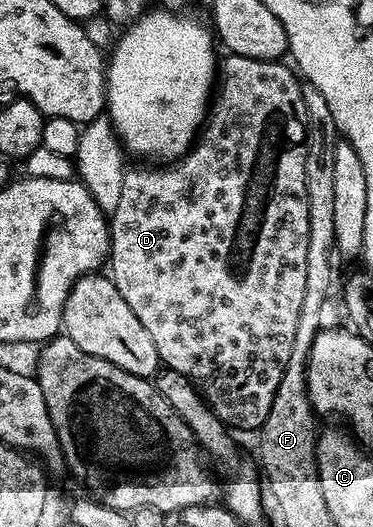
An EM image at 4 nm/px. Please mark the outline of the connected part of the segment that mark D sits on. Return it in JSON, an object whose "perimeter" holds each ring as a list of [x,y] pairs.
{"perimeter":[[[227,54],[227,55],[226,55],[226,56],[225,56],[225,58],[226,58],[226,60],[224,60],[224,61],[223,61],[223,63],[222,63],[222,60],[221,60],[221,62],[219,62],[219,63],[218,63],[218,64],[217,64],[217,67],[216,67],[216,94],[215,94],[215,95],[214,95],[214,96],[213,96],[213,99],[212,99],[212,102],[211,102],[211,104],[210,104],[210,106],[209,106],[209,108],[208,108],[208,114],[207,114],[207,117],[206,117],[206,121],[205,121],[205,124],[204,124],[204,126],[203,126],[203,127],[202,127],[202,128],[201,128],[201,130],[199,130],[199,132],[198,132],[198,134],[197,134],[197,136],[196,136],[196,138],[195,138],[195,140],[194,140],[194,146],[193,146],[193,147],[191,147],[191,148],[190,148],[190,150],[189,150],[189,151],[187,151],[187,152],[186,152],[186,154],[185,154],[185,155],[183,155],[183,156],[182,156],[182,158],[181,158],[181,159],[176,159],[176,160],[173,160],[173,161],[170,161],[170,162],[167,162],[167,163],[166,163],[166,164],[165,164],[165,165],[146,165],[146,166],[150,166],[150,167],[134,167],[134,166],[131,166],[131,167],[130,167],[130,168],[129,168],[129,170],[127,170],[127,172],[126,172],[126,176],[125,176],[125,177],[124,177],[124,186],[123,186],[123,187],[122,187],[122,189],[121,189],[121,192],[120,192],[120,202],[118,202],[118,204],[117,204],[117,205],[116,205],[116,209],[115,209],[115,210],[114,210],[114,211],[111,211],[111,212],[109,212],[109,215],[108,215],[108,222],[109,222],[109,225],[110,225],[110,257],[109,257],[109,260],[108,260],[108,268],[109,268],[109,267],[110,267],[110,271],[109,271],[109,270],[108,270],[108,277],[109,277],[109,278],[110,278],[110,279],[111,279],[111,281],[112,281],[112,282],[114,282],[114,284],[115,284],[115,285],[116,285],[116,289],[120,289],[120,297],[124,297],[124,301],[128,301],[128,309],[132,309],[132,313],[136,313],[136,317],[137,317],[137,318],[138,318],[138,320],[140,320],[140,325],[144,325],[144,329],[148,329],[148,334],[150,334],[150,335],[151,335],[151,336],[152,336],[152,345],[156,345],[156,353],[157,353],[157,354],[158,354],[158,357],[159,357],[159,360],[161,360],[161,362],[162,362],[162,363],[163,363],[163,364],[165,364],[165,366],[166,366],[166,367],[167,367],[167,368],[169,368],[169,370],[171,370],[171,371],[175,371],[175,372],[176,372],[176,373],[184,373],[184,377],[188,377],[188,378],[189,378],[189,379],[190,379],[190,382],[191,382],[191,383],[193,383],[193,384],[194,384],[194,386],[195,386],[195,387],[197,387],[197,388],[198,388],[198,390],[199,390],[199,391],[201,391],[201,392],[202,392],[202,397],[203,397],[203,399],[205,399],[205,400],[206,400],[206,402],[207,402],[207,403],[209,403],[209,404],[210,404],[210,408],[212,408],[212,409],[213,409],[213,411],[214,411],[214,412],[215,412],[215,413],[217,413],[217,414],[218,414],[218,418],[219,418],[219,419],[221,419],[221,420],[222,420],[222,422],[223,422],[223,423],[225,423],[225,424],[226,424],[226,426],[227,426],[227,428],[230,428],[230,429],[235,429],[235,428],[234,428],[234,427],[239,427],[239,429],[240,429],[240,430],[242,430],[242,431],[251,431],[251,433],[254,433],[254,432],[257,432],[257,431],[258,431],[258,430],[259,430],[259,429],[260,429],[260,428],[261,428],[261,427],[262,427],[262,426],[263,426],[263,425],[264,425],[264,421],[265,421],[265,420],[266,420],[266,418],[267,418],[267,417],[268,417],[268,409],[272,409],[272,397],[276,397],[276,389],[280,389],[280,377],[284,377],[284,365],[288,365],[288,357],[292,357],[292,340],[294,340],[294,339],[295,339],[295,338],[296,338],[296,325],[297,325],[297,323],[299,323],[299,321],[300,321],[300,305],[304,305],[304,277],[305,277],[305,275],[307,275],[307,273],[308,273],[308,193],[307,193],[307,192],[306,192],[306,190],[305,190],[305,189],[304,189],[304,161],[305,161],[305,160],[306,160],[306,110],[305,110],[305,109],[304,109],[304,101],[303,101],[303,100],[302,100],[302,83],[301,83],[301,82],[300,82],[300,79],[299,79],[299,76],[298,76],[298,75],[297,75],[297,74],[295,74],[295,72],[294,72],[294,71],[293,71],[293,70],[291,70],[291,68],[290,68],[290,67],[289,67],[289,66],[287,66],[287,67],[288,67],[288,68],[286,68],[286,67],[285,67],[285,65],[284,65],[284,64],[285,64],[285,62],[282,62],[282,61],[275,61],[275,60],[273,60],[273,59],[253,59],[253,58],[252,58],[252,57],[240,57],[240,56],[239,56],[239,55],[231,55],[231,54]]]}

